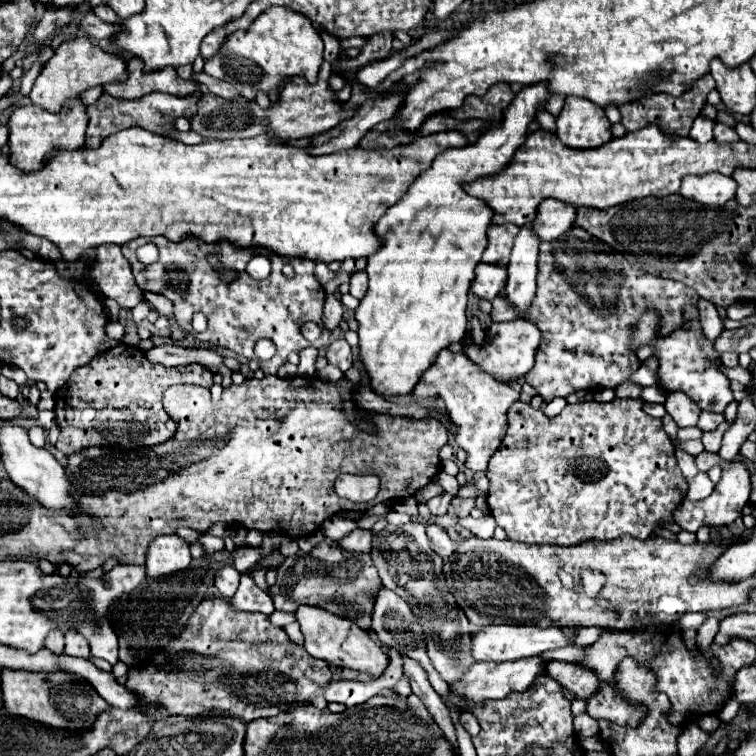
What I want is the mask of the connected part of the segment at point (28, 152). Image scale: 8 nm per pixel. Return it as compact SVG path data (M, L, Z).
M72 100L72 110L64 108L60 114L50 114L34 104L24 108L14 108L6 124L10 160L14 160L14 164L18 164L18 168L22 170L38 170L44 166L50 152L82 148L86 140L86 126L88 126L86 106L80 100Z

